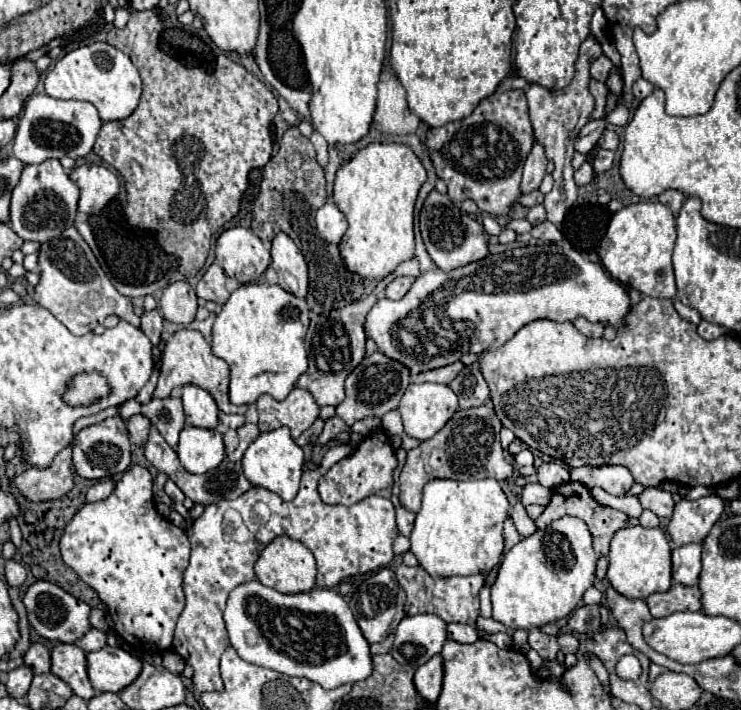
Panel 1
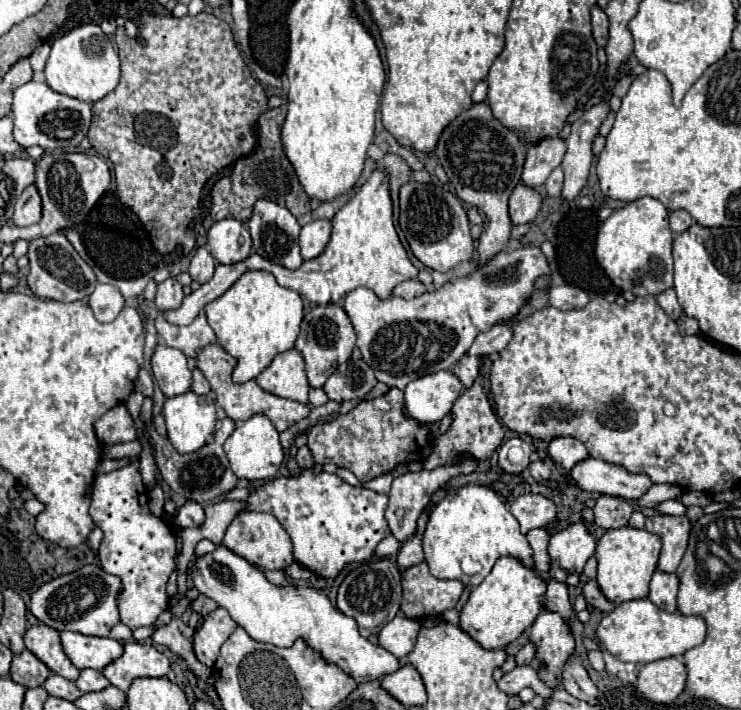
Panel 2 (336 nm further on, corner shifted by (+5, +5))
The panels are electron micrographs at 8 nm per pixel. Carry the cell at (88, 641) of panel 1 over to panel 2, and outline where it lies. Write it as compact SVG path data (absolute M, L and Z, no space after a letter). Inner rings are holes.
M118 623L116 627L112 627L112 631L110 631L108 637L110 639L118 639L118 641L132 641L132 629L128 629L126 625Z

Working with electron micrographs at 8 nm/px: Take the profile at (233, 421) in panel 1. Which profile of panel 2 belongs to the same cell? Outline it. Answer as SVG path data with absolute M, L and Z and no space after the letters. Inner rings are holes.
M194 369L194 371L192 371L192 375L194 375L192 391L196 391L196 395L208 395L208 393L210 393L210 385L208 385L206 377L204 377L198 369Z

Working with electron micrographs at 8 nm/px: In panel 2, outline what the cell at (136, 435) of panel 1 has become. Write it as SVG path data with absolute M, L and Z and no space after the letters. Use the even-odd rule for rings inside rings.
M138 461L94 479L90 517L94 525L104 531L98 553L100 563L104 571L122 581L120 595L116 597L120 621L130 629L154 627L158 615L168 609L166 587L176 569L176 539L174 529L148 509L148 495L140 477Z

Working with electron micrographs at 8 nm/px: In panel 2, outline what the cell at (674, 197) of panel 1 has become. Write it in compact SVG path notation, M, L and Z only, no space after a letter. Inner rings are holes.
M676 209L676 211L670 211L670 229L674 233L682 233L686 231L690 225L692 225L692 217L688 215L688 211L684 209Z

